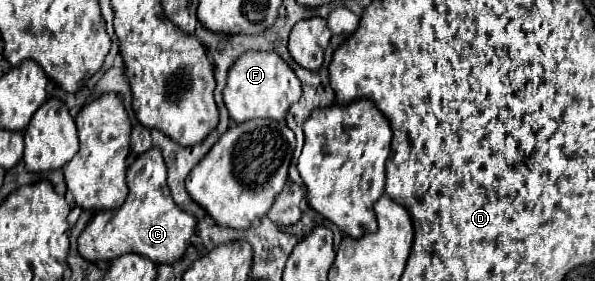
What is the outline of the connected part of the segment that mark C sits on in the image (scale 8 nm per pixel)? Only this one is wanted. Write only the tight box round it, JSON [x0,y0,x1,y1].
[79,147,195,265]

